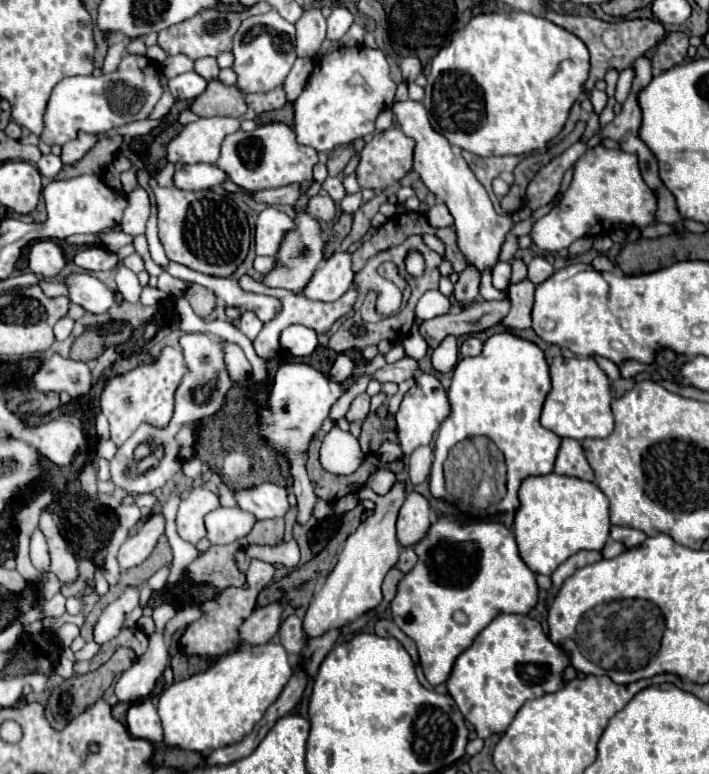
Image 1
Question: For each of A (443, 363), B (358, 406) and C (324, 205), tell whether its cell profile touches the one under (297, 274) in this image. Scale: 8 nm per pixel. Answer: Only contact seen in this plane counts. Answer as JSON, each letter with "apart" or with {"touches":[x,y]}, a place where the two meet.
{"A":"apart","B":"apart","C":{"touches":[310,213]}}

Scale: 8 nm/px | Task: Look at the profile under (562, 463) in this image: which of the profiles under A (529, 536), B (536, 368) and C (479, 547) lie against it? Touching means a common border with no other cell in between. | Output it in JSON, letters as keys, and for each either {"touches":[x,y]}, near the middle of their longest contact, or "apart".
{"A":{"touches":[573,476]},"B":{"touches":[556,454]},"C":"apart"}

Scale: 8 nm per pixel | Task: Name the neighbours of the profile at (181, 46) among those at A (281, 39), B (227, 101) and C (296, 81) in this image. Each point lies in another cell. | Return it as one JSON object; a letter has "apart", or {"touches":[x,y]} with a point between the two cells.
{"A":{"touches":[240,25]},"B":"apart","C":"apart"}

